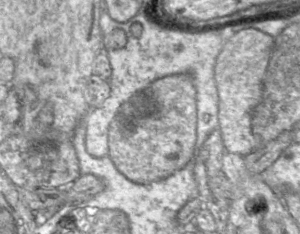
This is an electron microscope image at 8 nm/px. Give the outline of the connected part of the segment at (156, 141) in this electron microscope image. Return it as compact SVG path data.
M177 74L155 80L142 93L150 95L154 100L154 105L145 105L138 98L134 102L135 107L132 107L129 102L122 106L109 126L108 155L119 172L127 179L137 184L149 184L169 177L184 167L193 155L197 126L196 89L190 75Z

